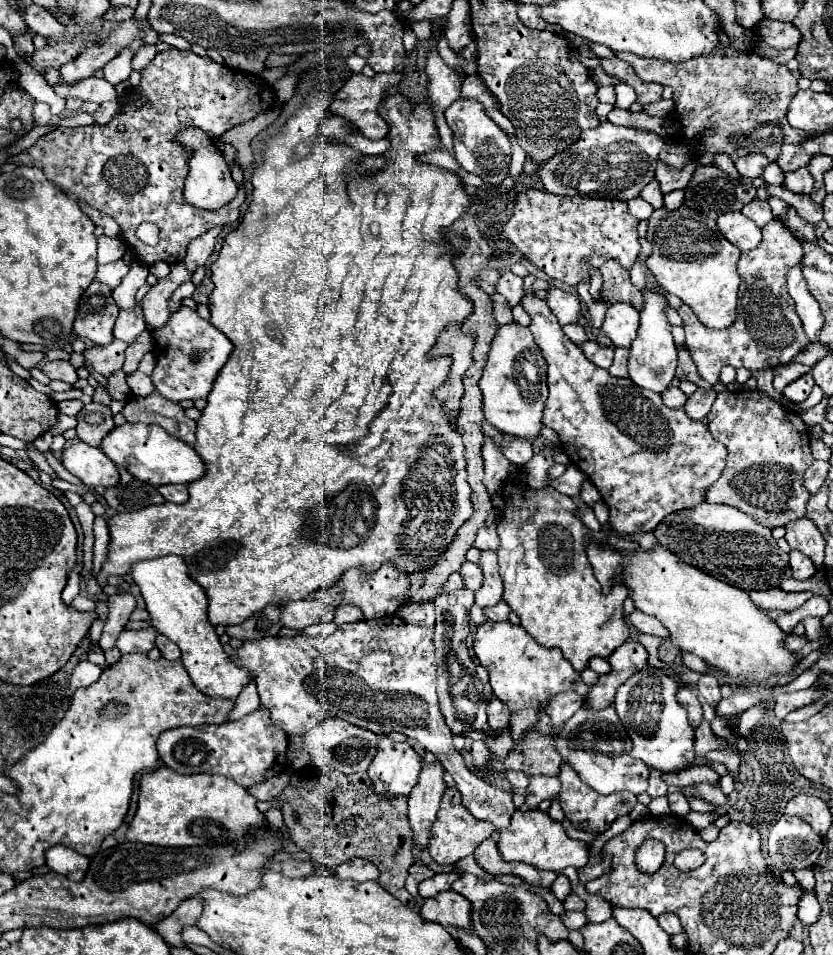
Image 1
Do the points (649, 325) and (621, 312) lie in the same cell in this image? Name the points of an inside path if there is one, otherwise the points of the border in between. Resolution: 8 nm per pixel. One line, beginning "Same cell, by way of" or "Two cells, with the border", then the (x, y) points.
Two cells, with the border (630, 349), (630, 346), (632, 345), (632, 342), (634, 342), (634, 340), (636, 339), (638, 333), (639, 311)

